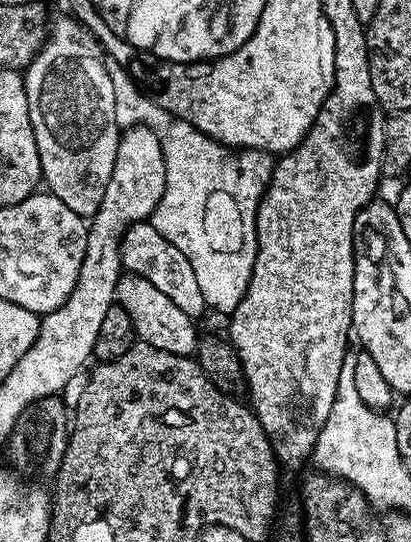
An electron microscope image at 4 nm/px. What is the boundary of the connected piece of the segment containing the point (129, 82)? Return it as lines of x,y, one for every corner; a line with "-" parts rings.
107,61
109,79
115,77
113,91
119,89
119,117
117,123
123,129
131,129
135,125
146,125
158,133
163,143
165,159
165,191
161,201
157,203
149,220
189,263
193,263
193,272
197,274
197,284
201,286
201,295
205,295
205,303
212,310
223,315
230,315
241,303
245,291
249,287
251,268
257,255
257,235
255,234
255,216
259,210
259,201
263,191
271,182
275,170
276,158
259,149
240,149
232,151
226,145
220,145
209,135
197,131
189,123
172,119
163,110
163,106
151,100
137,84
136,78
127,72
125,65
116,61

